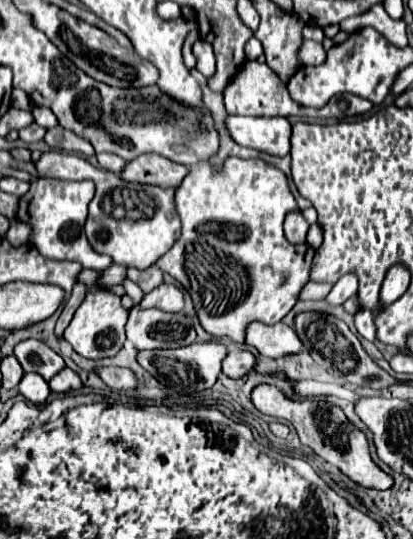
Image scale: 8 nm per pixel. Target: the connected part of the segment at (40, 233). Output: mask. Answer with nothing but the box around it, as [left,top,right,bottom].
[17,179,111,269]

